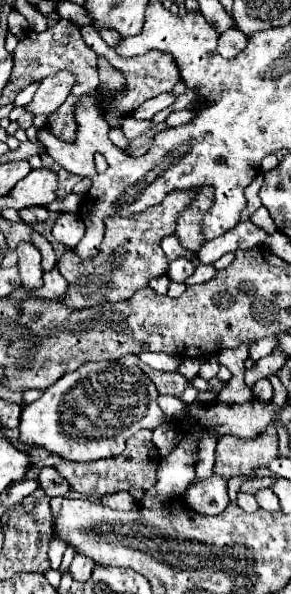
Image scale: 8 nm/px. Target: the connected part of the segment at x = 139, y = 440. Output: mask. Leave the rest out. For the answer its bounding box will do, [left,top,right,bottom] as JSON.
[55,429,159,497]

